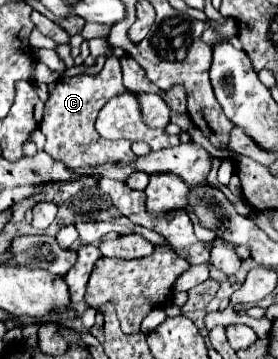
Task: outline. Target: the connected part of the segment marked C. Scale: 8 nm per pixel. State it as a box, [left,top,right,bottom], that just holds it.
[40,57,138,171]

